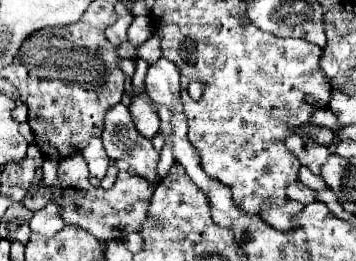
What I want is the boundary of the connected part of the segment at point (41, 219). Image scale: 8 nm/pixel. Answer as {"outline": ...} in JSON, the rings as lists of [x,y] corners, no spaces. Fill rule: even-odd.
{"outline":[[[47,204],[45,208],[41,208],[39,212],[33,214],[29,226],[33,232],[37,232],[41,236],[55,236],[65,224],[59,216],[59,208],[55,204]]]}

